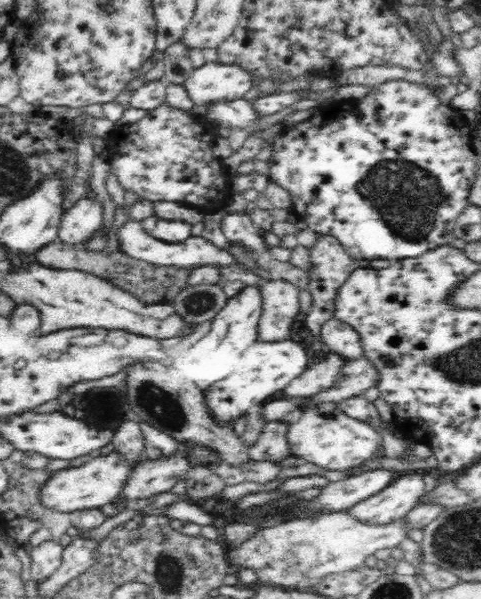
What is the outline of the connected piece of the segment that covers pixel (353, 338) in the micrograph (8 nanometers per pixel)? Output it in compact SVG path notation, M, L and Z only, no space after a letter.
M332 317L319 327L319 333L319 345L323 351L349 360L363 355L360 335L351 325Z

